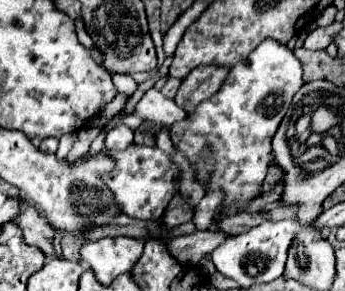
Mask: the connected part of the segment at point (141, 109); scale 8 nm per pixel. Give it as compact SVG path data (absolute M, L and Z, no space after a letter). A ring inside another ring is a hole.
M149 89L143 95L141 103L137 103L131 113L127 113L119 123L113 123L113 121L103 123L101 129L103 131L111 131L117 125L127 125L131 131L135 131L145 121L151 121L155 125L167 125L167 127L171 127L173 123L181 121L185 115L187 113L181 107L177 107L173 99L163 97L163 93L157 91L157 89Z

